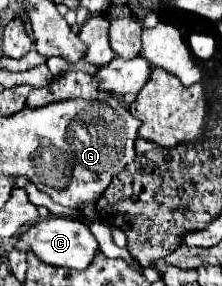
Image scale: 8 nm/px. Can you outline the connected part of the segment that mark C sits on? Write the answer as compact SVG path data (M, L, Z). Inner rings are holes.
M49 218L33 224L17 244L19 250L33 250L39 260L53 266L67 266L75 270L85 270L97 252L97 240L85 220L77 218Z

